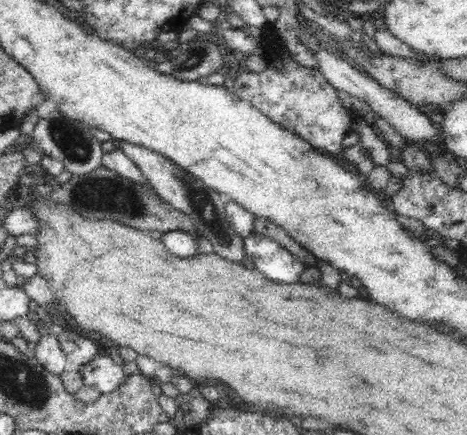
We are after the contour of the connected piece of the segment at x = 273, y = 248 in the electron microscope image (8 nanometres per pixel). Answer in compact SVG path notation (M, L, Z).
M251 233L244 239L245 257L269 280L282 284L300 281L306 265L273 239Z

